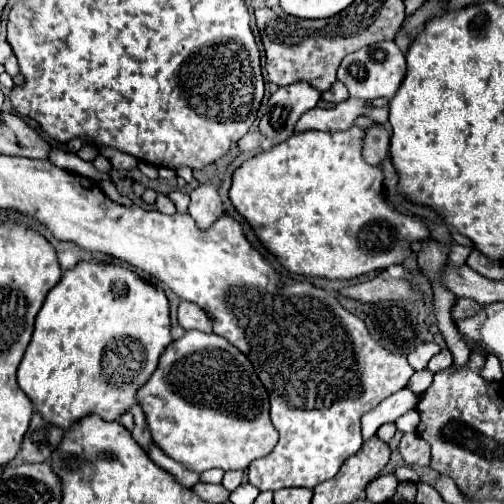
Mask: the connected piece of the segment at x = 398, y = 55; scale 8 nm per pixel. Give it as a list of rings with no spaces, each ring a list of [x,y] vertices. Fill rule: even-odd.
[[[395,42],[371,44],[371,46],[365,46],[349,56],[345,56],[339,66],[337,78],[347,86],[351,98],[359,98],[359,100],[387,98],[387,100],[391,100],[405,78],[405,56]]]

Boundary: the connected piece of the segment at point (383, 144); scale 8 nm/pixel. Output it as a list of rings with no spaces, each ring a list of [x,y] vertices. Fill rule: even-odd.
[[[373,126],[363,140],[363,158],[369,164],[379,164],[389,154],[389,132],[385,126]]]

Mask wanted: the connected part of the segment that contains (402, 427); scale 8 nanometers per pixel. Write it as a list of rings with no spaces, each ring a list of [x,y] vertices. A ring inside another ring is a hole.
[[[413,409],[395,420],[397,430],[403,433],[416,432],[419,425],[419,413]]]

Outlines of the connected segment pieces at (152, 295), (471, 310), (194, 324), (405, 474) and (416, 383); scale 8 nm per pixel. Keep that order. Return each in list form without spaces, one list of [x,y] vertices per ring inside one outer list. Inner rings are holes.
[[[89,260],[89,262],[79,262],[75,268],[71,270],[65,270],[61,280],[57,282],[57,286],[47,294],[45,298],[45,304],[43,308],[39,310],[37,314],[37,320],[35,320],[35,332],[33,332],[33,338],[31,338],[31,344],[19,364],[19,372],[17,372],[17,382],[21,386],[21,390],[31,398],[31,402],[35,404],[35,408],[41,412],[41,416],[45,416],[45,420],[49,420],[51,424],[67,430],[73,422],[81,420],[83,416],[87,414],[99,414],[103,420],[111,422],[111,420],[117,420],[133,402],[135,402],[135,392],[149,380],[149,376],[153,374],[153,370],[157,368],[157,360],[161,356],[161,352],[165,350],[165,346],[173,340],[171,338],[171,322],[169,322],[169,302],[167,302],[167,296],[165,292],[143,280],[141,276],[137,276],[135,272],[119,266],[119,264],[111,264],[111,262],[99,262],[99,260]]]
[[[457,298],[453,310],[451,310],[451,318],[453,322],[457,320],[465,320],[469,316],[475,316],[483,306],[479,306],[475,300],[469,300],[469,298]]]
[[[189,302],[179,304],[179,324],[185,330],[201,330],[207,334],[213,332],[213,322],[209,320],[209,316],[205,316],[205,312],[197,308],[197,304],[189,304]]]
[[[403,466],[403,468],[397,468],[395,470],[395,478],[399,480],[399,482],[419,482],[419,474],[411,468],[411,466]]]
[[[419,370],[419,372],[415,372],[415,376],[409,380],[407,388],[413,390],[415,394],[423,394],[423,392],[431,386],[431,382],[433,382],[433,372],[429,372],[429,370]]]

